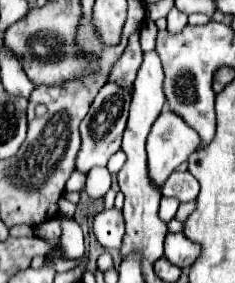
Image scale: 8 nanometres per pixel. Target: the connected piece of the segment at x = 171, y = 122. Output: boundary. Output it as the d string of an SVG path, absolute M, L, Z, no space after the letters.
M165 106L147 136L149 178L161 186L169 174L197 150L197 144L199 134Z

